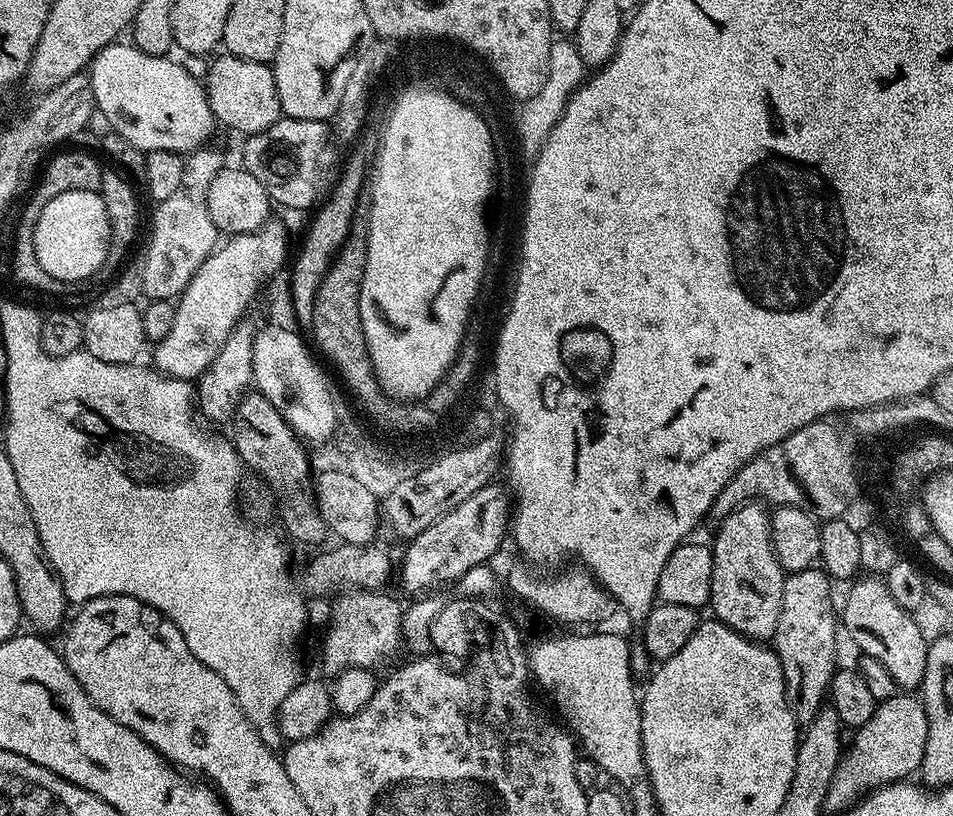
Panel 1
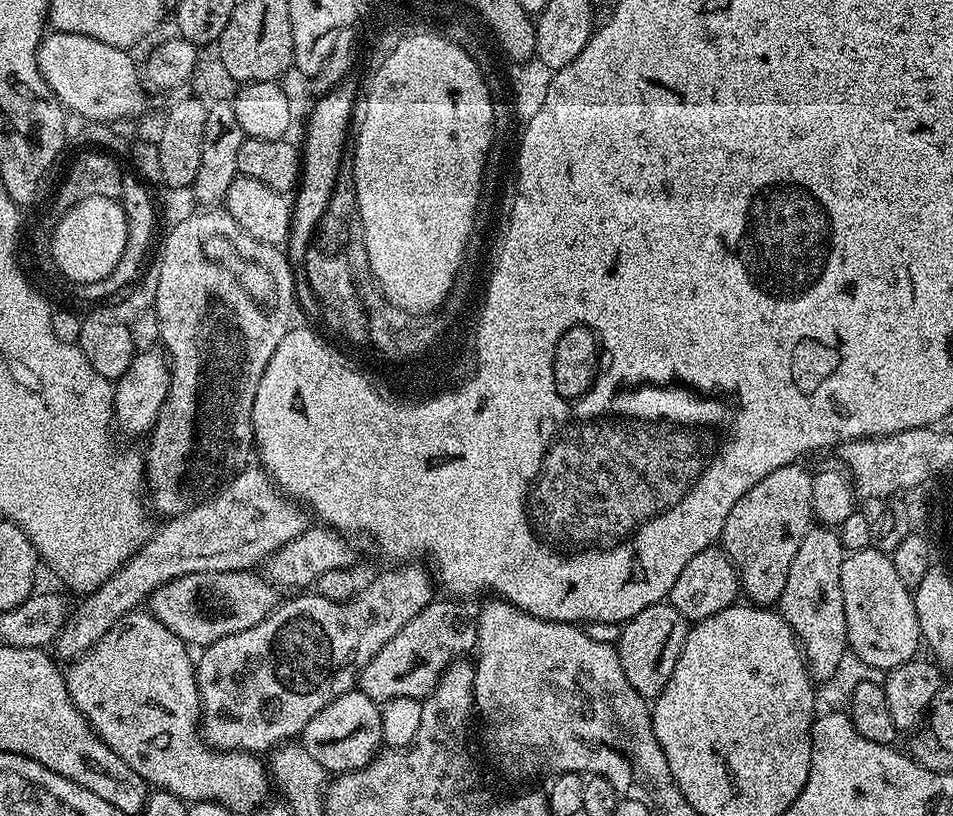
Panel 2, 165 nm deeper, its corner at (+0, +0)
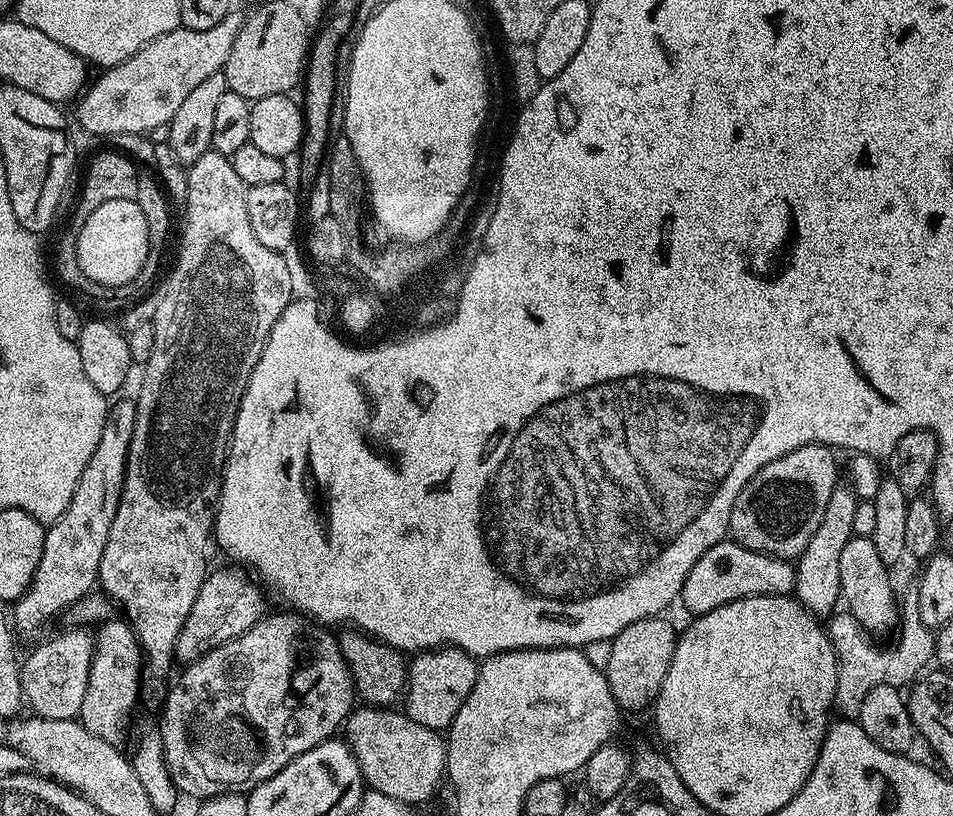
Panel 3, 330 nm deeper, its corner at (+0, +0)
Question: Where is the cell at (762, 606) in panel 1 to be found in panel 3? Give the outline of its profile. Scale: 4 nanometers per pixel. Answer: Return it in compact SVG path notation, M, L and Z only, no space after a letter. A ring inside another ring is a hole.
M811 444L798 446L798 450L790 450L790 454L762 466L734 502L728 523L731 539L783 560L799 558L806 550L806 542L814 538L814 530L818 530L818 522L826 514L826 502L830 502L830 494L838 486L836 456L826 444Z

